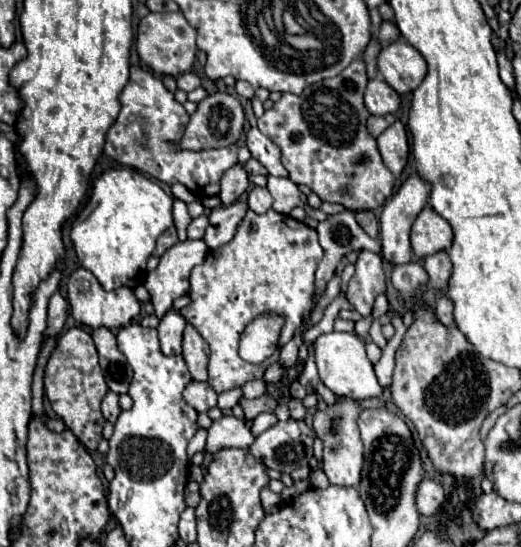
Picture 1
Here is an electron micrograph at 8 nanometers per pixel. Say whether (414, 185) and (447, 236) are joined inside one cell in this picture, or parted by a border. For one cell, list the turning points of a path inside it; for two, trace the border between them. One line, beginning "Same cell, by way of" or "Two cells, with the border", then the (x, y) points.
Two cells, with the border (414, 258), (410, 243), (411, 228), (421, 210), (428, 205)

